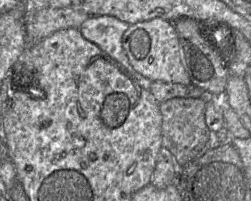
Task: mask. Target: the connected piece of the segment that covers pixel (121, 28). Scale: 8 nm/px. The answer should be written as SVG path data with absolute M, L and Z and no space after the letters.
M90 16L80 26L82 36L97 45L127 71L134 71L124 51L122 37L130 24L113 16Z

